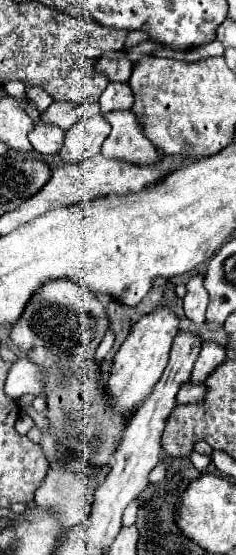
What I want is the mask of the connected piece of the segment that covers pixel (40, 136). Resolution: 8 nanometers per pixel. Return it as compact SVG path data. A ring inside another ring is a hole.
M37 120L33 130L29 132L29 140L39 154L57 154L57 150L61 150L65 142L65 130L55 124Z

